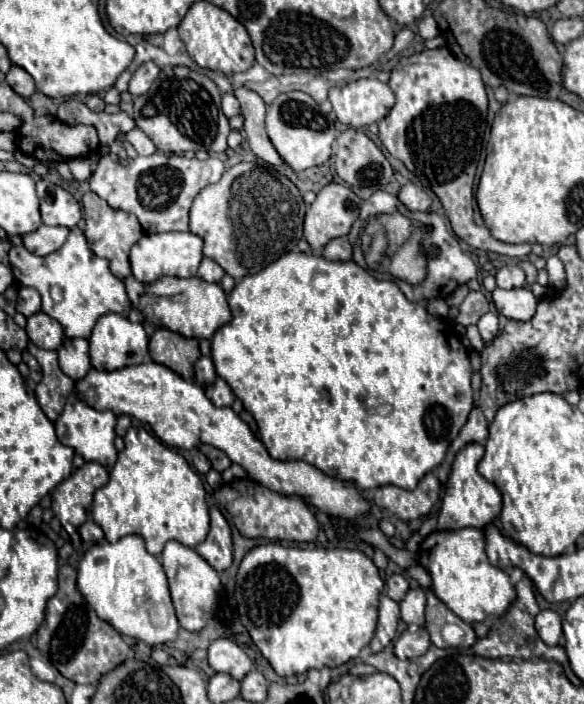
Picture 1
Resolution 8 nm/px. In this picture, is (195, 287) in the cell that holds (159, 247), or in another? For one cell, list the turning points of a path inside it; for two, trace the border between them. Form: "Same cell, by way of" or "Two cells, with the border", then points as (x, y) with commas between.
Two cells, with the border (132, 275), (137, 280), (146, 283), (154, 282), (157, 278), (162, 278), (163, 276), (190, 278), (196, 275)

